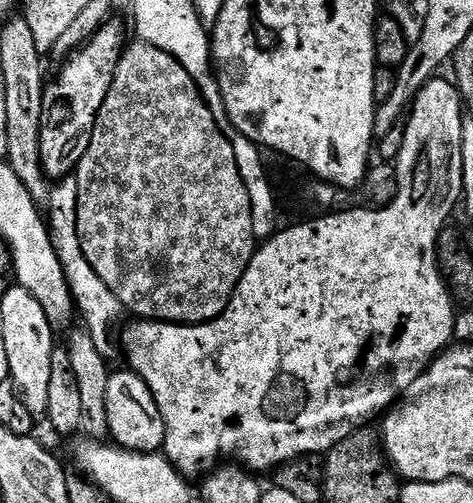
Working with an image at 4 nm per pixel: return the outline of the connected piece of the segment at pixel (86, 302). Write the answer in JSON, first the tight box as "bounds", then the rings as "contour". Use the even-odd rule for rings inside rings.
{"bounds":[47,175,123,359],"contour":[[[70,175],[62,178],[51,190],[47,202],[49,208],[49,215],[47,214],[47,227],[50,232],[50,239],[52,245],[56,249],[57,258],[60,265],[63,267],[64,275],[67,280],[67,288],[71,298],[75,302],[76,312],[81,313],[84,328],[88,329],[91,339],[95,343],[95,347],[104,355],[106,359],[112,358],[113,345],[115,349],[115,341],[109,338],[109,332],[113,329],[113,324],[117,321],[117,316],[123,313],[123,306],[119,298],[107,287],[107,283],[103,283],[103,279],[99,279],[99,275],[95,274],[94,268],[87,263],[86,256],[83,255],[82,244],[79,243],[78,229],[77,229],[77,209],[78,209],[78,183],[76,176]]]}

